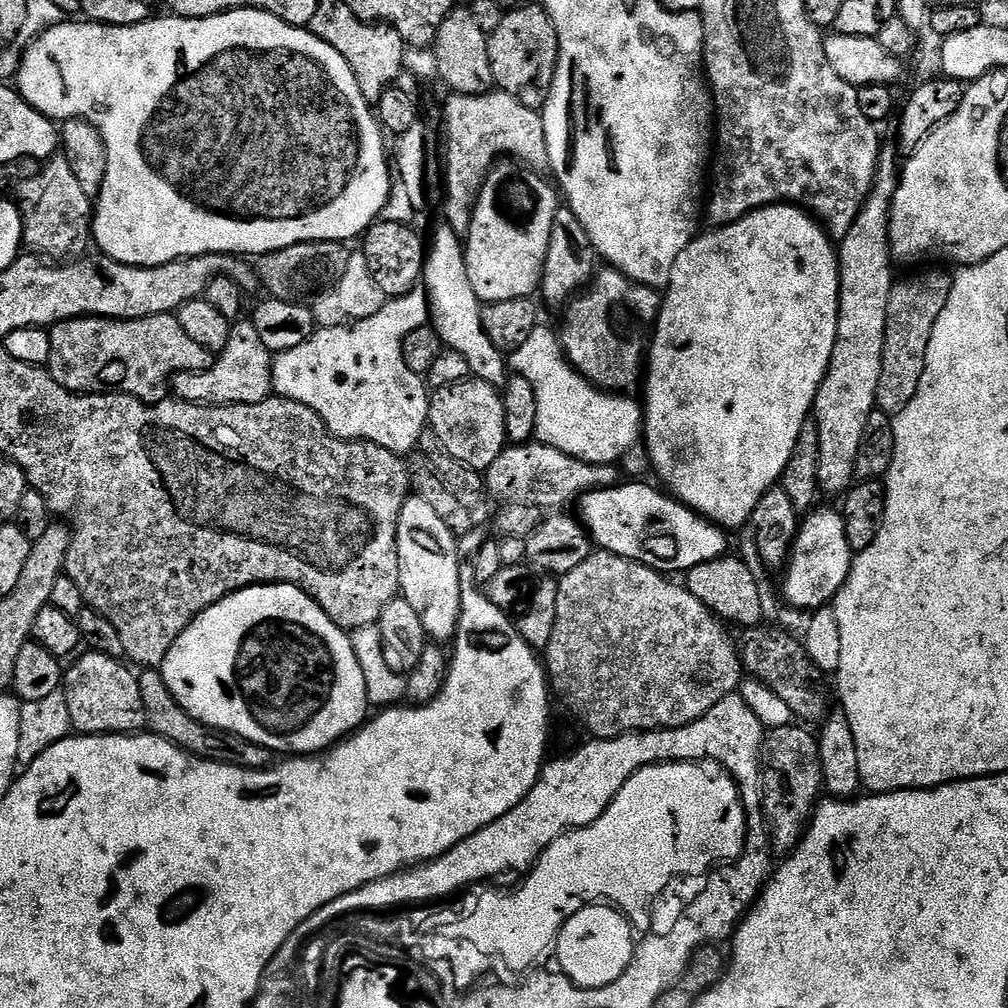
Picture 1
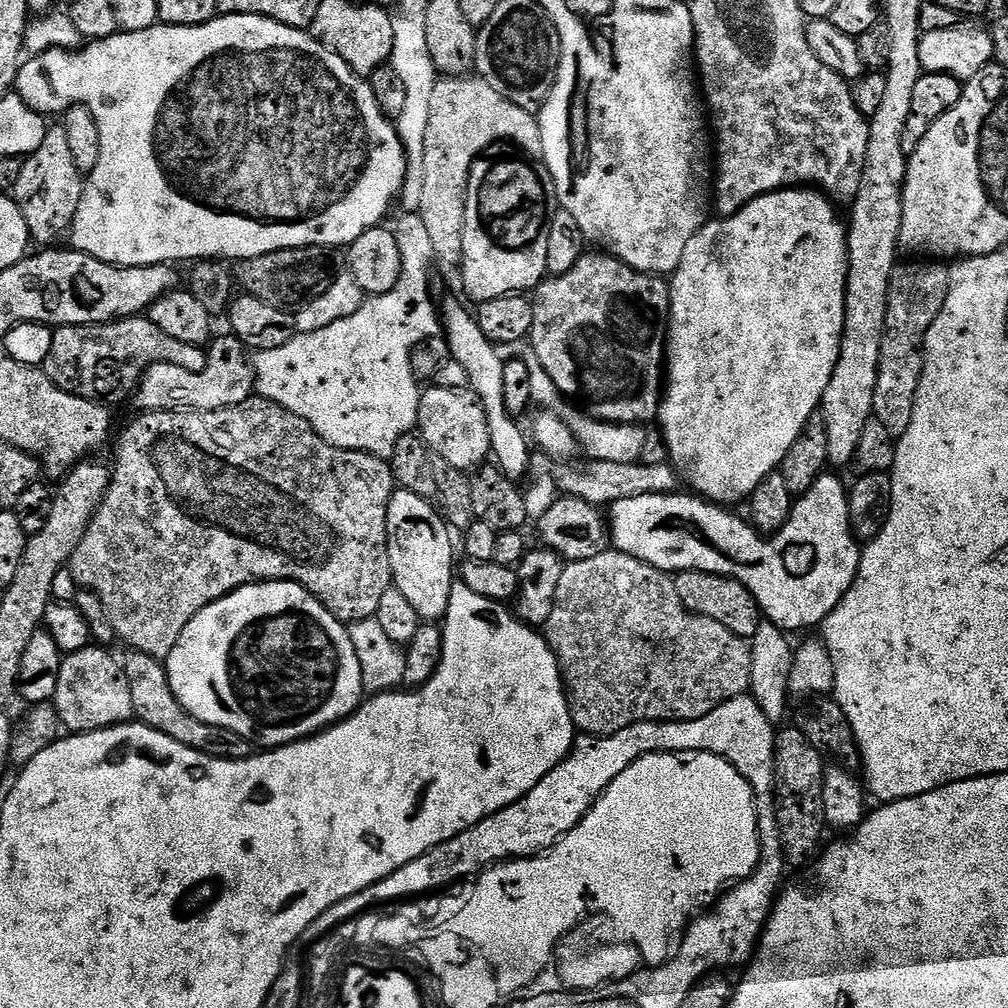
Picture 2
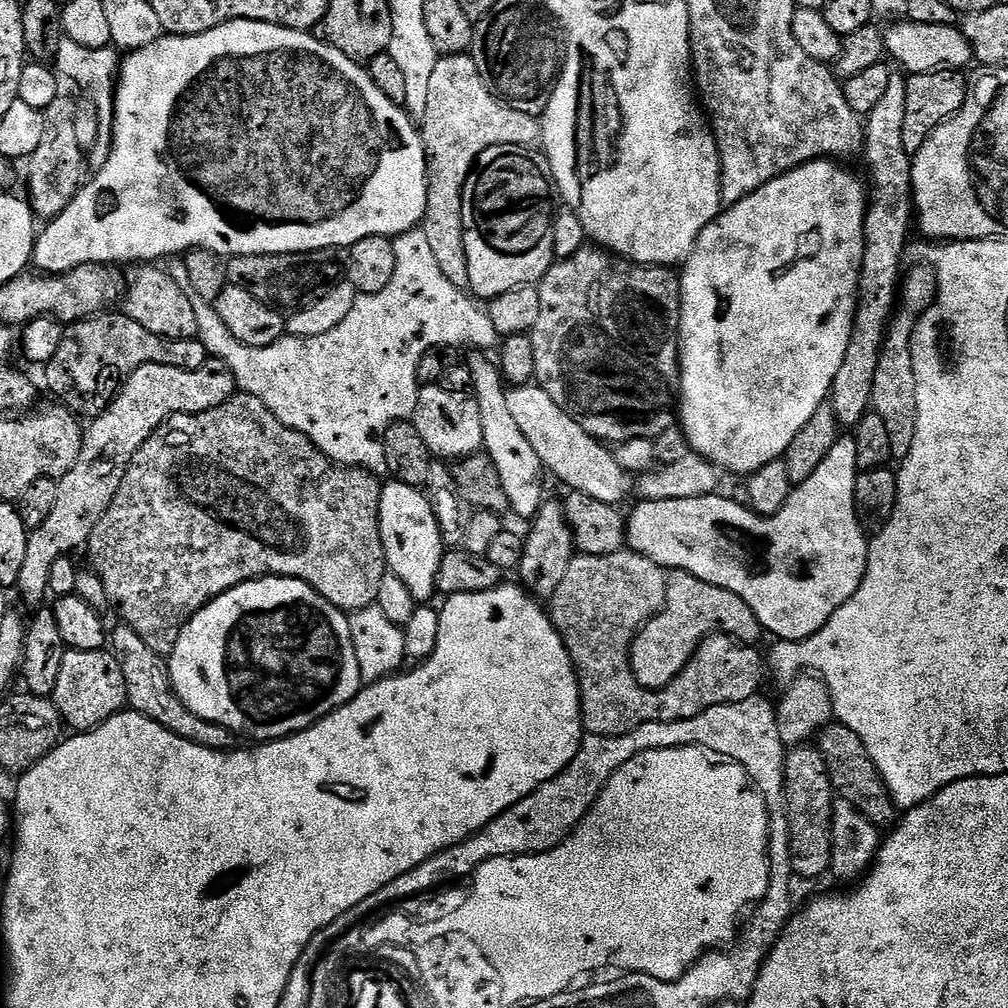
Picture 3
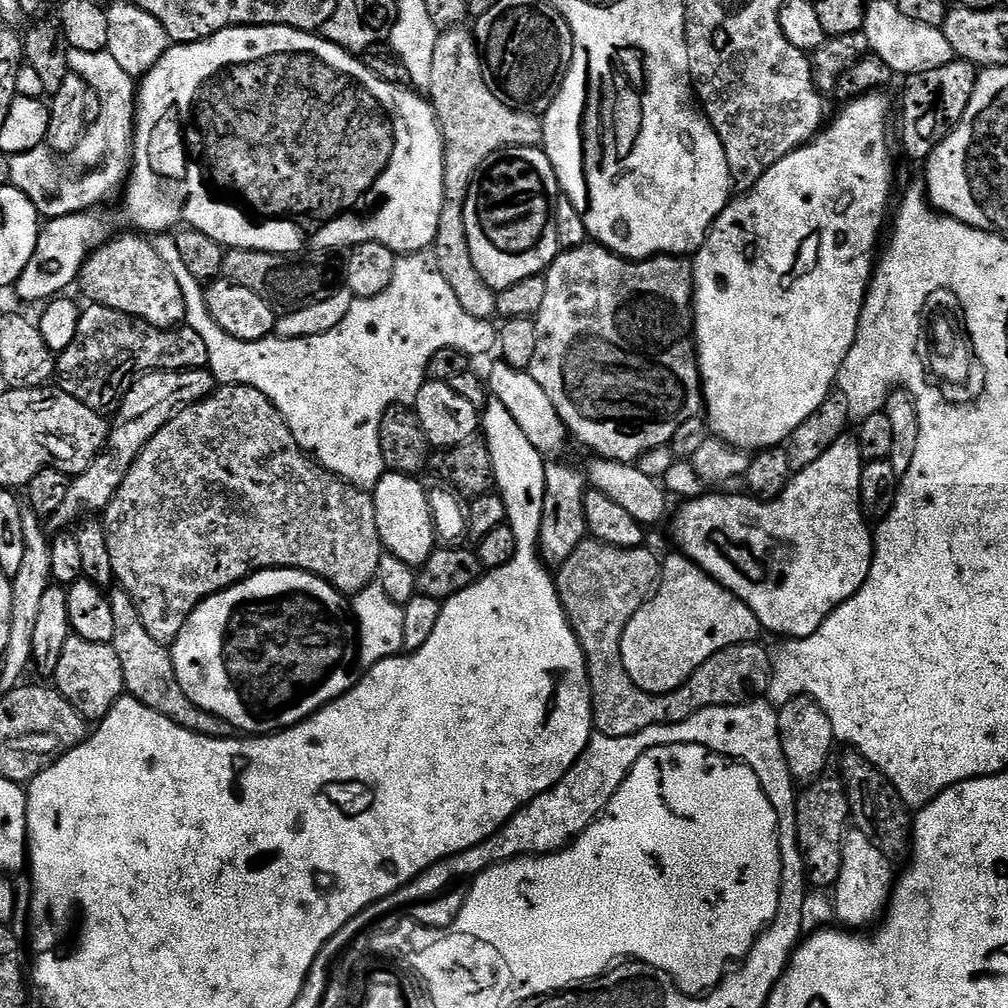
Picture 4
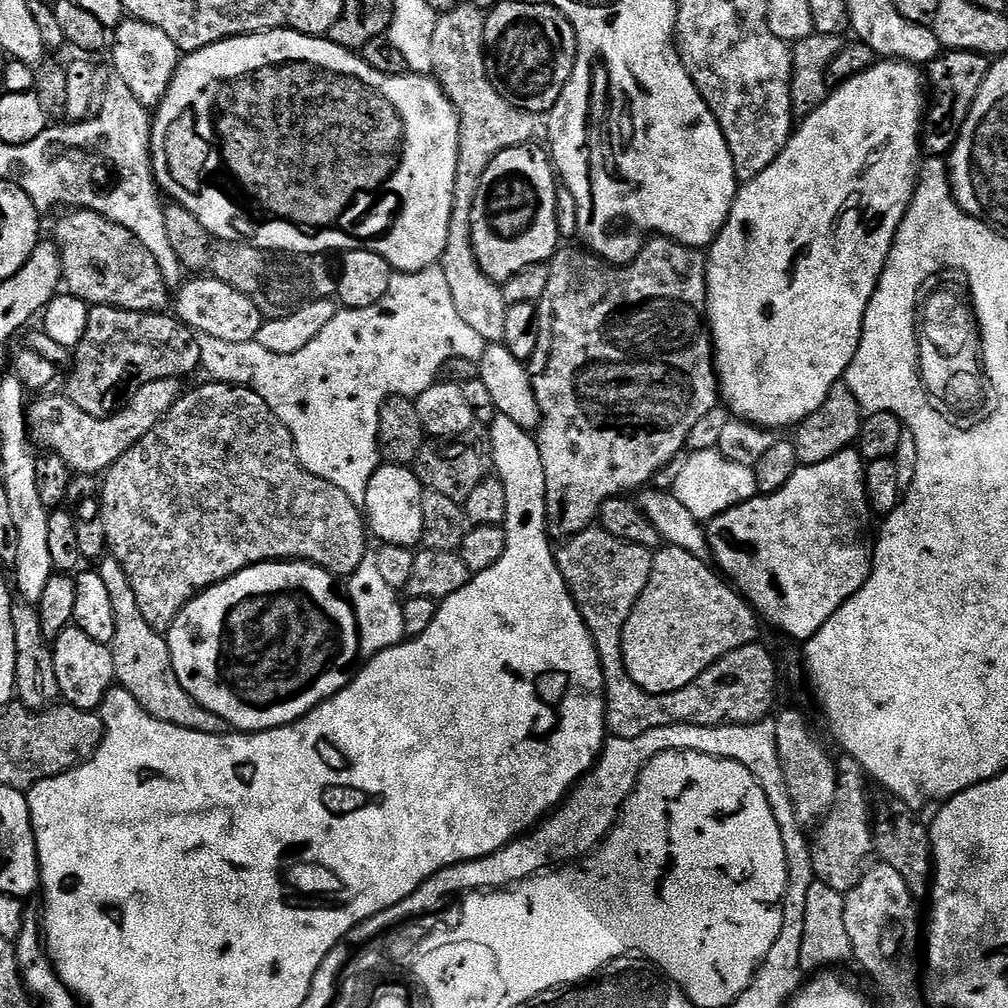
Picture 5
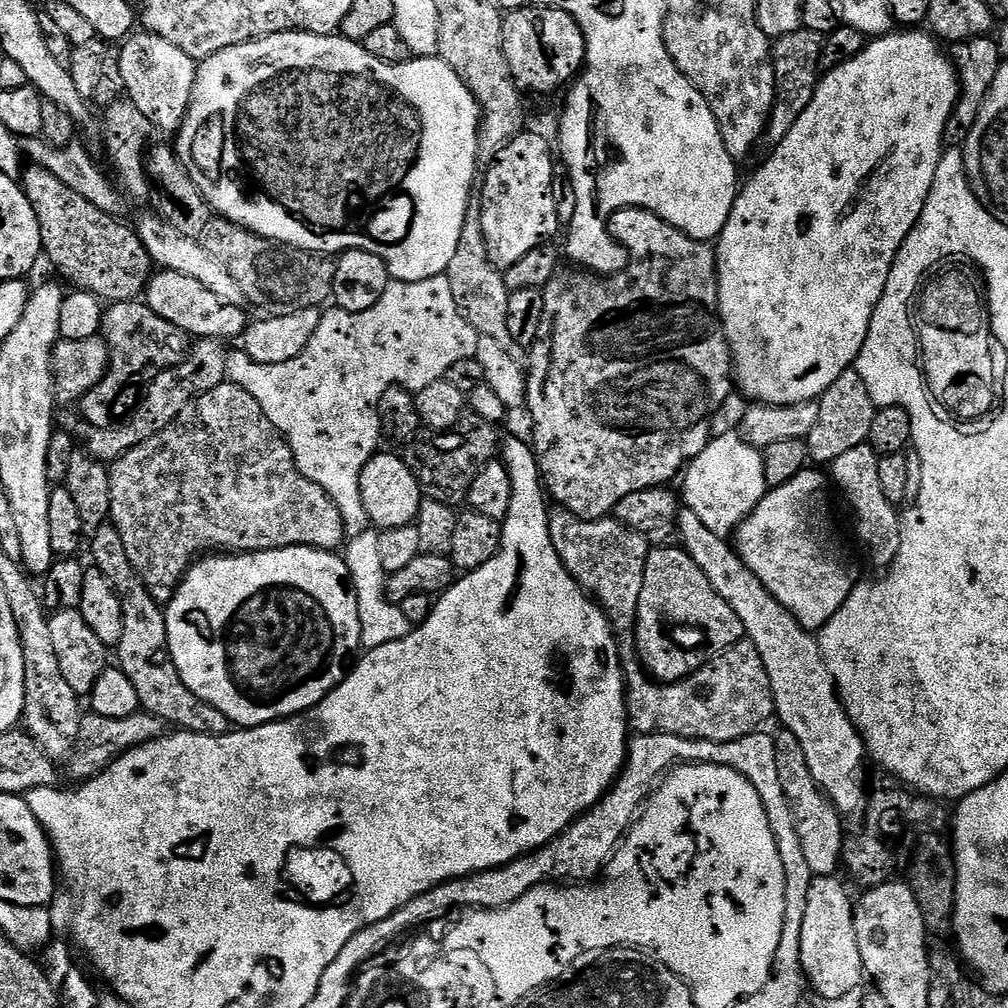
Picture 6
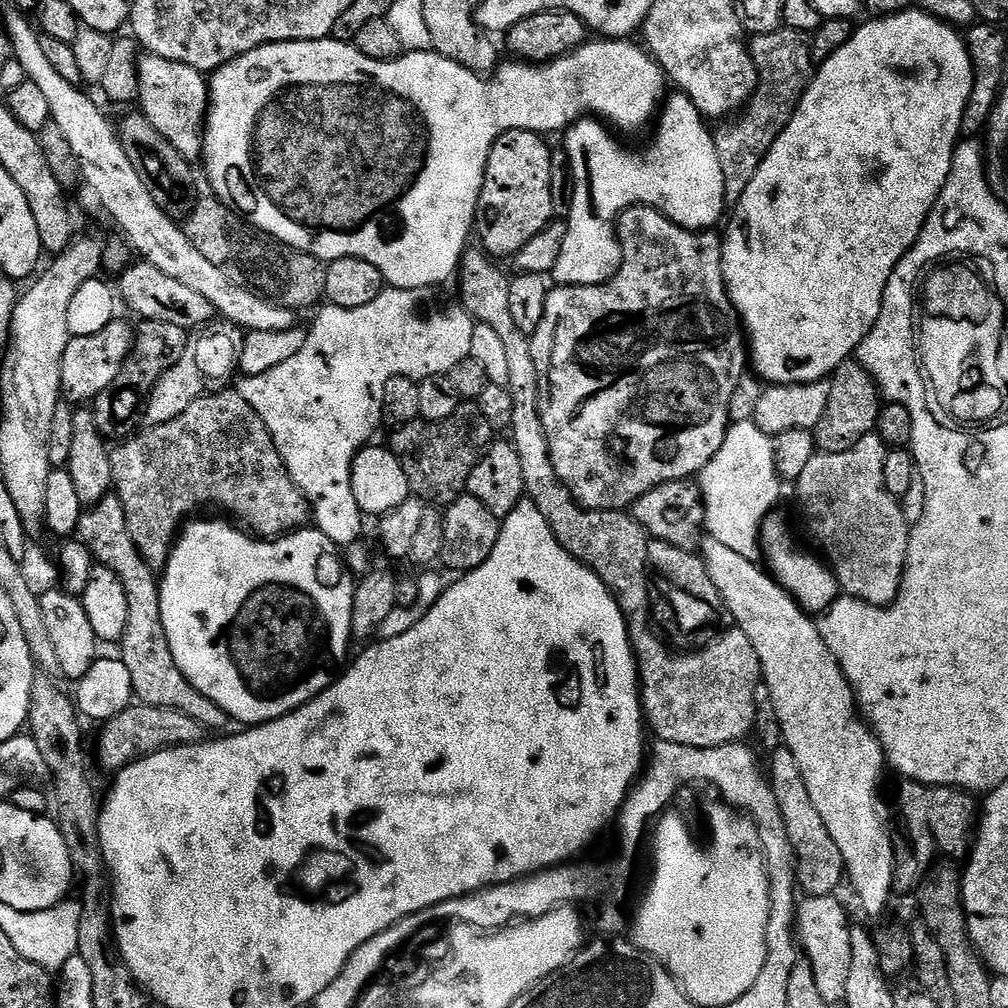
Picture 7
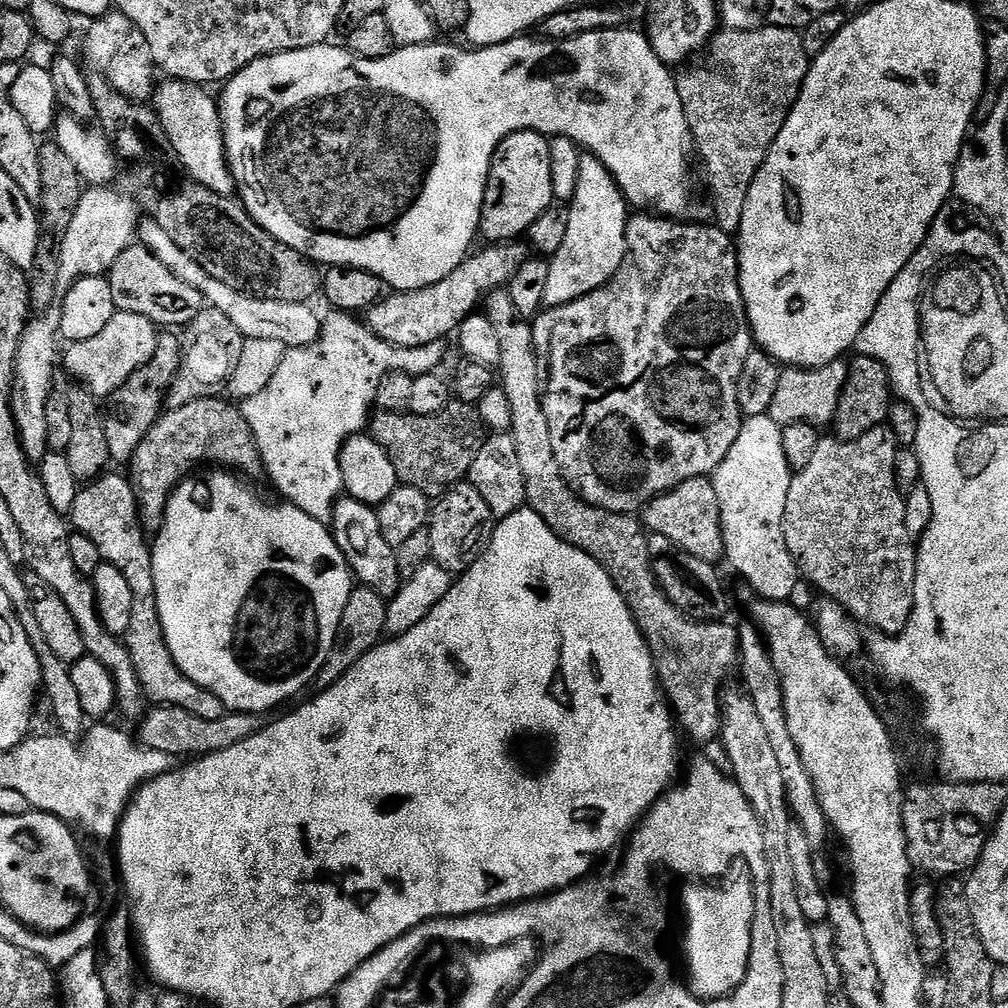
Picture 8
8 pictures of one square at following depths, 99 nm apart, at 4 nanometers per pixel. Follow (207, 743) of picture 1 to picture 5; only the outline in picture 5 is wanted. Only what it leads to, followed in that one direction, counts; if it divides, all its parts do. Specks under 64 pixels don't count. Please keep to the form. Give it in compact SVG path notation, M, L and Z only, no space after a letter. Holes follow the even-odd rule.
M110 554L99 561L98 571L102 583L110 593L110 602L114 605L114 638L110 645L114 658L114 674L116 684L121 688L130 690L142 706L154 718L162 722L170 722L182 730L194 730L198 734L214 734L227 736L230 726L218 714L206 710L178 682L178 674L174 670L172 655L168 649L167 639L142 618L142 610L138 610L138 598L134 598L134 586L130 586L130 578L126 578L126 570L122 570L119 562Z

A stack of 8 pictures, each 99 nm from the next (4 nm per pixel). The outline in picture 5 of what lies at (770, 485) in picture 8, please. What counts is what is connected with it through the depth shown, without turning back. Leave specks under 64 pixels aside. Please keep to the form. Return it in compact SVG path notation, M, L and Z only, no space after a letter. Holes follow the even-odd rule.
M717 449L687 455L687 462L671 488L675 498L702 522L751 500L758 494L755 469L730 462Z

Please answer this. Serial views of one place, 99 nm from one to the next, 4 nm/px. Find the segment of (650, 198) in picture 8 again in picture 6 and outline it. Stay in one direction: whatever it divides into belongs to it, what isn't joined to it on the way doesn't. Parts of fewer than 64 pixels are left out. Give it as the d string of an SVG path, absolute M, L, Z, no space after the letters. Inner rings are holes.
M279 32L270 34L261 40L251 40L242 46L230 46L226 50L218 50L210 58L199 61L196 65L196 77L192 83L192 96L188 99L188 109L184 111L184 120L180 123L179 132L174 136L174 147L176 157L182 162L182 166L190 174L194 186L206 198L209 208L218 216L224 217L225 220L234 222L254 234L264 236L267 240L277 240L279 244L289 244L295 248L301 248L307 252L319 252L321 254L339 254L346 250L370 250L370 254L378 254L382 262L386 262L388 275L392 280L401 280L402 282L422 282L426 278L443 276L447 273L450 266L450 258L454 258L454 250L458 250L458 238L462 238L462 222L466 218L466 206L468 199L474 194L472 183L477 183L478 172L476 176L476 164L478 165L478 153L480 151L480 106L476 103L474 94L450 70L450 66L445 60L439 58L410 58L404 64L387 64L370 54L366 54L363 43L355 40L347 40L346 37L339 34L330 36L315 36L309 32Z

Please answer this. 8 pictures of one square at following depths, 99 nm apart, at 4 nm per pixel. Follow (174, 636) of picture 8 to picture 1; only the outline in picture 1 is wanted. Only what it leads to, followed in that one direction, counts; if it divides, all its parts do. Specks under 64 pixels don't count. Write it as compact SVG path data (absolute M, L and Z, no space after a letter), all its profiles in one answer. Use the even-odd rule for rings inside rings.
M253 584L195 616L170 646L162 671L170 694L193 718L218 732L266 746L274 754L327 752L361 727L370 712L366 678L354 658L351 635L292 584Z

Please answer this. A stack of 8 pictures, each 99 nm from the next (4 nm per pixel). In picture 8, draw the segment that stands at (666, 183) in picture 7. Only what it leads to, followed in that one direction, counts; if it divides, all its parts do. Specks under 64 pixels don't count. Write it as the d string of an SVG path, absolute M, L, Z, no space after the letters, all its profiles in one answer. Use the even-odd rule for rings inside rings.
M582 155L582 167L578 169L578 190L568 208L570 227L562 246L550 258L550 278L546 282L544 308L562 306L598 290L622 266L626 254L626 226L630 205L616 185L616 180L606 166L594 155Z

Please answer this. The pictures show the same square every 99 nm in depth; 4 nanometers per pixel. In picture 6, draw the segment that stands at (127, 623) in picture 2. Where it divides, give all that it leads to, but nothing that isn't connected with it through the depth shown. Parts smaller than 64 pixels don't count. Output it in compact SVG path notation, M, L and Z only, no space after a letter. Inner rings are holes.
M225 382L214 386L214 390L194 398L186 406L186 410L182 410L182 414L178 414L178 418L174 418L174 422L170 422L170 426L166 426L166 430L154 434L154 438L146 438L146 442L134 446L134 450L122 454L111 465L110 471L112 474L110 478L110 502L112 503L110 522L116 527L122 538L126 555L130 557L130 566L134 566L134 570L138 570L138 578L142 578L148 593L162 606L166 606L172 601L172 596L179 588L184 575L187 574L194 561L205 554L243 554L264 552L267 548L293 548L294 546L321 548L330 552L339 549L346 540L342 514L338 514L338 506L334 506L330 494L326 494L326 490L322 490L322 486L310 482L310 478L306 478L296 469L294 454L290 450L288 441L284 439L284 435L277 430L274 422L270 422L270 418L266 418L266 410L262 410L262 406L258 406L257 400L251 394L246 394L246 390L242 390L242 386L237 384Z

